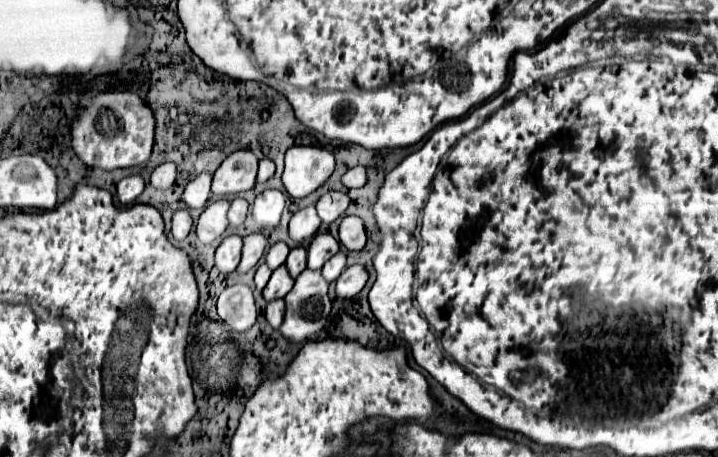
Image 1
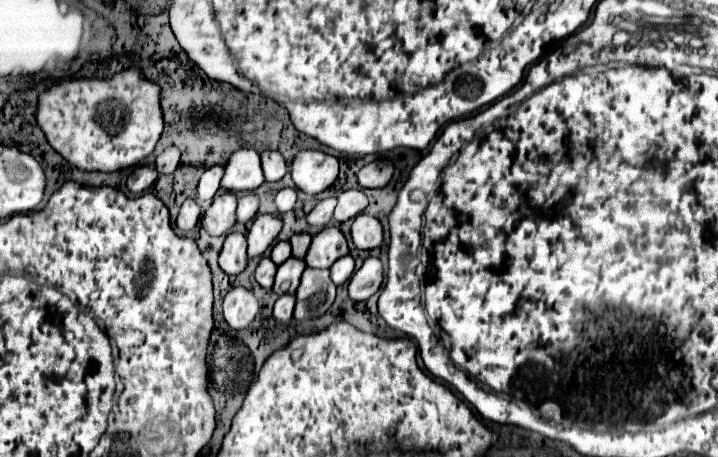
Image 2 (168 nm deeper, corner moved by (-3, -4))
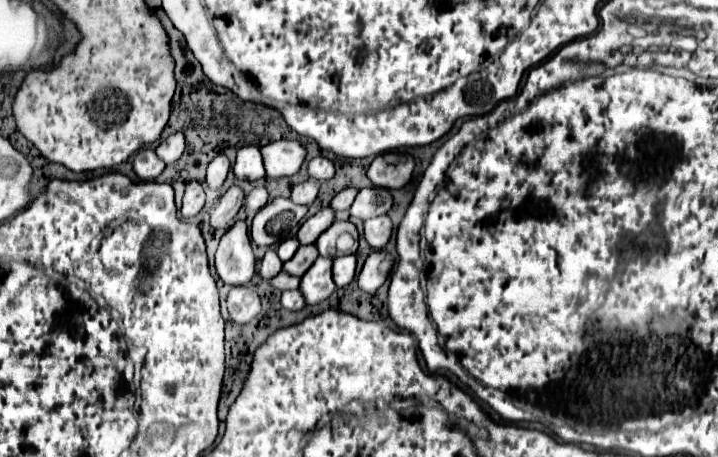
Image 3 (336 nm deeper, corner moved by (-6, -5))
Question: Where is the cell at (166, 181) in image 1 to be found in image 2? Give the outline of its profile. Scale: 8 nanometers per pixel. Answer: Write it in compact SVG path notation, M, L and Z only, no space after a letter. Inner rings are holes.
M175 146L165 148L155 160L157 172L159 174L173 174L177 170L177 166L179 166L179 156L181 156L181 152Z

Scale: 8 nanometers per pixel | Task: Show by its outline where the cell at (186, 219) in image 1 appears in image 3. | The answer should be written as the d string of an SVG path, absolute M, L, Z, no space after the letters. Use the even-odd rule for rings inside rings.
M198 181L188 183L186 193L184 193L184 203L182 203L182 217L190 219L196 217L204 207L204 189Z

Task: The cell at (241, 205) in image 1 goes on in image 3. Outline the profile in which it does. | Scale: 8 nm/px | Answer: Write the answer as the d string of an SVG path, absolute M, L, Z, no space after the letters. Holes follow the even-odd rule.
M254 187L248 195L246 195L246 201L244 201L244 207L250 209L250 211L258 211L260 207L264 207L268 203L268 191L264 187Z

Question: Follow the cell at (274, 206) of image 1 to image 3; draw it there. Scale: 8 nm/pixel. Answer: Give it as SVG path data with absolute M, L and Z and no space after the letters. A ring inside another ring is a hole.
M308 179L308 181L304 181L292 189L290 201L296 205L310 205L316 199L316 195L318 195L318 183Z

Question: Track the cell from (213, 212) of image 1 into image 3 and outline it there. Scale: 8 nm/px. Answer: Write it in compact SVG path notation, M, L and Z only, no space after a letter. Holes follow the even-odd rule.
M232 185L232 187L220 197L218 205L214 207L214 211L212 211L212 215L210 215L210 225L212 225L214 229L220 229L220 231L226 231L228 227L232 227L234 217L236 217L236 213L240 211L242 203L244 203L244 193L242 193L242 189L236 187L236 185Z

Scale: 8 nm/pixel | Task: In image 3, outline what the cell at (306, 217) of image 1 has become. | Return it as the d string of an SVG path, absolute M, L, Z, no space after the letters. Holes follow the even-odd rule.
M344 189L344 191L340 191L340 193L330 201L330 209L332 209L332 211L346 211L346 209L352 205L356 193L358 193L356 189Z

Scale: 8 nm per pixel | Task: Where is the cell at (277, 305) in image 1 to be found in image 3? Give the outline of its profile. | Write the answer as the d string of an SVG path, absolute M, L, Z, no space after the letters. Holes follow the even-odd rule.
M300 289L294 291L282 291L282 307L288 311L300 311L304 307L304 297L300 293Z

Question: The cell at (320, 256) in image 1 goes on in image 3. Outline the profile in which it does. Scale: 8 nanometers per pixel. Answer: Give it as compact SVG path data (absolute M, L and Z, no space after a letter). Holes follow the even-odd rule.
M334 221L316 241L318 255L328 257L328 259L336 259L340 255L338 253L338 237L344 235L344 233L350 233L354 237L354 245L346 253L354 253L356 251L356 235L358 235L356 227L350 221Z

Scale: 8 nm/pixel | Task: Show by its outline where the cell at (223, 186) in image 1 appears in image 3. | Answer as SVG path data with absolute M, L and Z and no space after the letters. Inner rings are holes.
M246 145L238 151L236 163L232 167L236 179L240 181L258 181L264 179L264 165L260 157L260 149L256 145Z

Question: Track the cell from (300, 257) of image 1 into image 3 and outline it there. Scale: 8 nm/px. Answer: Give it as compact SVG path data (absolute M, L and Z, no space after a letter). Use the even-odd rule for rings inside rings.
M324 209L310 217L296 233L296 239L300 245L312 245L330 225L334 223L334 213L330 209Z

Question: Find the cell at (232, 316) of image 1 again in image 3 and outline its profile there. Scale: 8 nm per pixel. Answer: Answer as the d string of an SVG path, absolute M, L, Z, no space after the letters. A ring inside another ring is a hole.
M232 287L228 293L228 313L232 321L244 325L260 313L260 297L250 287Z

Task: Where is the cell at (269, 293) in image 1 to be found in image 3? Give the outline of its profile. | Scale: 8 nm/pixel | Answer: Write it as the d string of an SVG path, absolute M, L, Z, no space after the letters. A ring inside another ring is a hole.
M300 245L298 251L296 251L296 255L290 261L284 263L282 271L288 273L288 275L292 275L292 277L302 277L312 267L312 263L316 261L316 257L318 257L318 253L316 253L314 245L306 245L306 247Z

